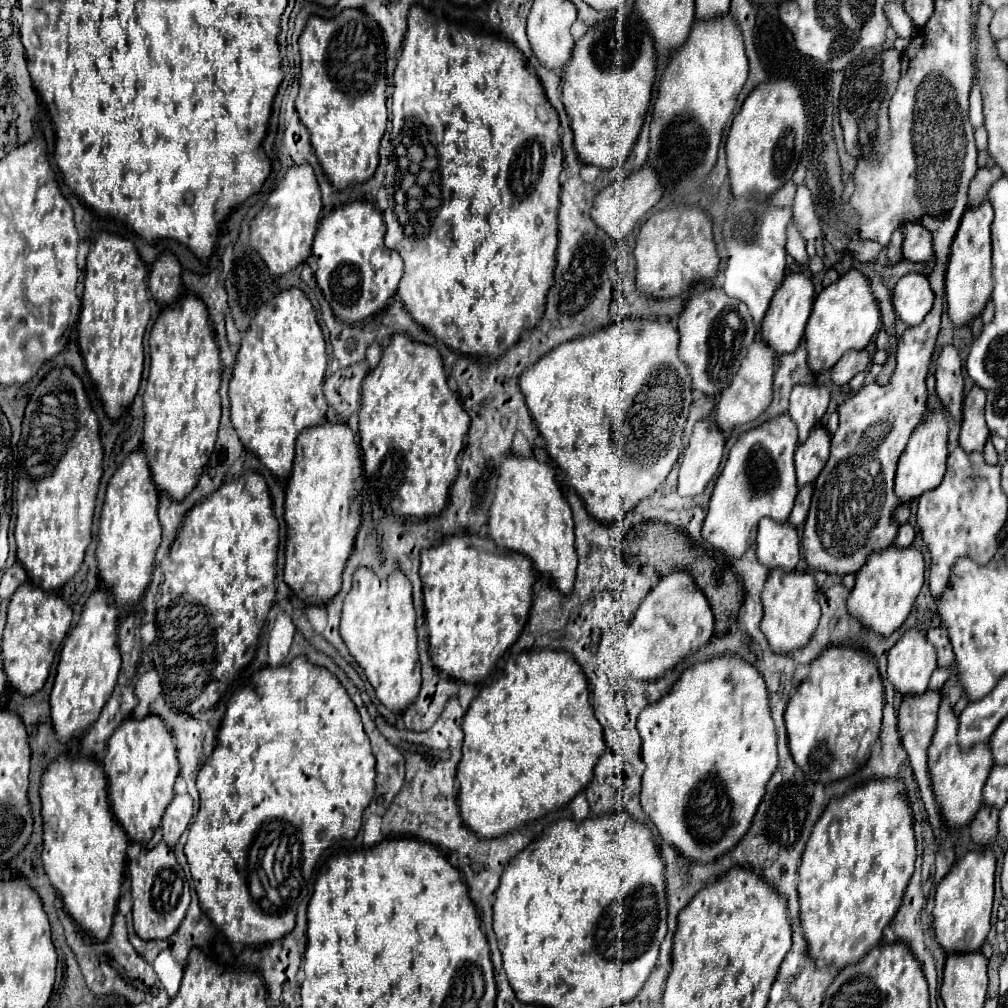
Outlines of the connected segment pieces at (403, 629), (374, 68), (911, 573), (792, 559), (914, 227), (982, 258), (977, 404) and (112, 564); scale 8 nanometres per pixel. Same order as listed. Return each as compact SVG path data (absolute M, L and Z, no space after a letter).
M356 568L352 588L342 606L340 636L376 690L378 700L388 710L402 712L416 700L422 682L416 672L416 614L412 606L412 584L400 568L394 568L386 578L378 578L372 568Z
M344 8L334 18L312 16L298 46L302 60L296 112L310 132L312 148L336 190L360 184L378 166L378 148L388 120L386 48L380 26L364 10Z
M888 546L884 552L872 552L866 564L856 574L856 586L848 596L848 612L860 618L864 626L872 628L880 636L890 636L894 630L902 626L906 616L910 614L916 596L924 584L924 558L916 546L898 548Z
M768 518L760 520L756 554L758 560L770 570L782 568L784 572L792 572L800 558L800 538L796 528L792 528L788 522L780 524Z
M906 224L904 226L904 244L902 244L902 256L910 262L928 262L934 256L934 244L932 234L920 226L920 224Z
M984 200L980 206L968 208L960 220L960 228L950 246L950 258L946 268L946 302L950 320L958 326L970 322L978 316L992 296L992 240L990 240L990 224L994 218L994 210Z
M975 385L964 397L962 406L962 430L960 448L964 452L982 452L988 440L988 426L984 422L984 402L987 391Z
M138 448L130 452L110 478L104 498L96 548L98 578L104 586L108 584L112 588L114 602L118 606L130 606L140 600L150 584L154 554L162 540L162 528L158 522L158 492L150 474L144 450Z

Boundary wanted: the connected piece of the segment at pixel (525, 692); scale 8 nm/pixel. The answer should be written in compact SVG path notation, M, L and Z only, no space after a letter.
M538 648L538 650L524 650L520 654L510 654L506 658L504 668L494 676L494 680L488 686L484 686L480 690L480 694L472 700L470 708L466 710L466 714L462 718L464 744L462 744L462 760L458 764L458 782L460 782L458 798L460 798L462 820L474 834L478 834L480 838L492 838L492 836L508 834L508 832L516 830L518 826L522 826L530 820L542 818L546 812L568 804L578 792L582 792L586 788L586 784L590 784L590 780L594 776L594 766L598 764L600 756L604 754L604 736L602 736L602 726L598 724L598 720L594 716L594 710L590 706L588 696L590 696L590 688L588 688L586 676L570 652L552 650L552 648Z

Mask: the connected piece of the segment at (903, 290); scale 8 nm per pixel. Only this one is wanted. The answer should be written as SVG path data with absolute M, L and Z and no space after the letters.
M918 272L904 274L894 286L892 304L906 326L920 326L934 304L934 292L928 278Z

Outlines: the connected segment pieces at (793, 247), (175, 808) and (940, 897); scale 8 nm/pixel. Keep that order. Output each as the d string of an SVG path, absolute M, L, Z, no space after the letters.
M794 224L788 226L788 244L786 244L786 252L798 262L798 264L806 264L806 250L804 250L804 240L798 234L798 230L794 228Z
M176 794L162 818L162 832L164 832L162 840L172 848L180 840L190 820L192 820L192 798L188 794Z
M986 850L971 851L958 860L936 888L934 934L946 952L976 952L990 930L990 912L994 900L996 854Z

